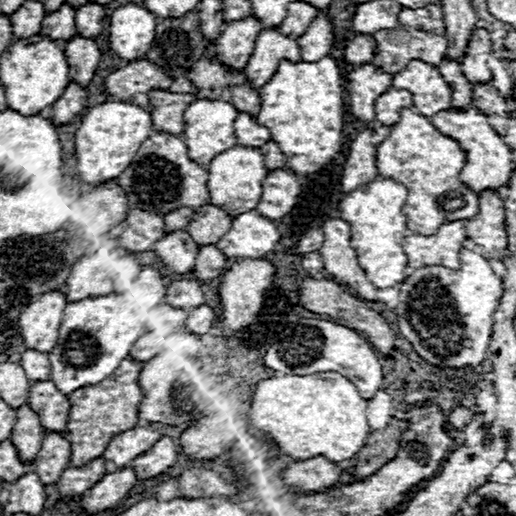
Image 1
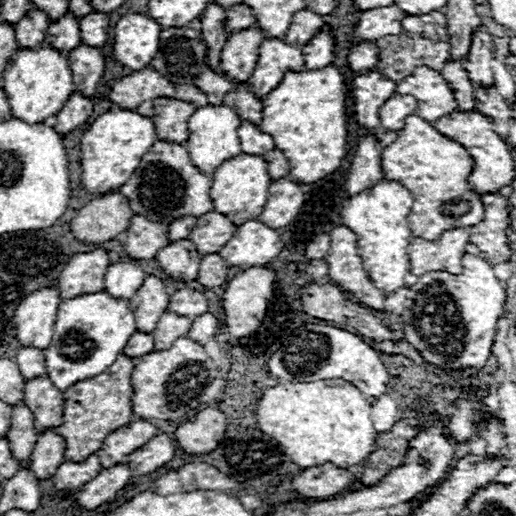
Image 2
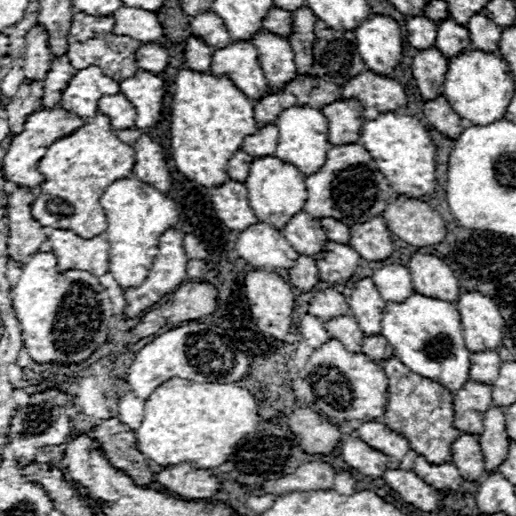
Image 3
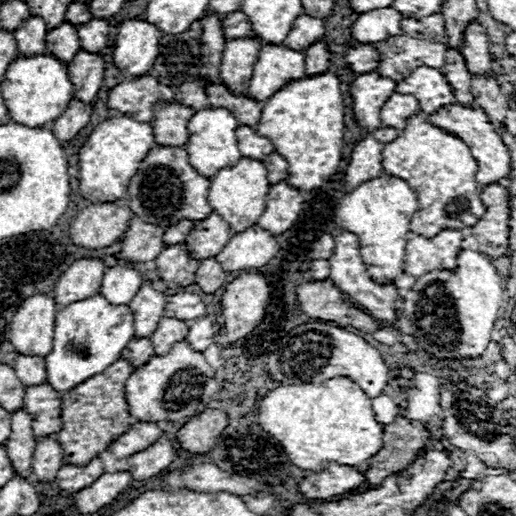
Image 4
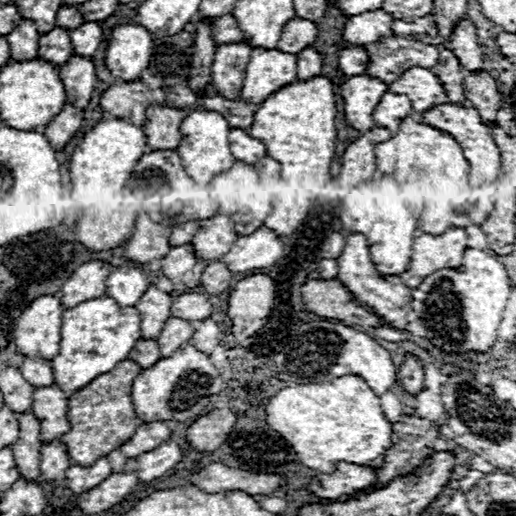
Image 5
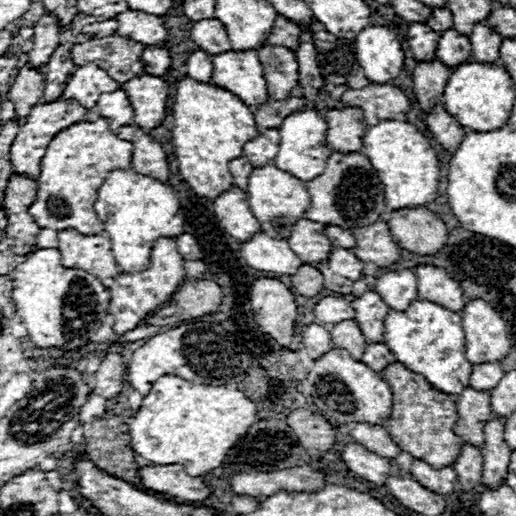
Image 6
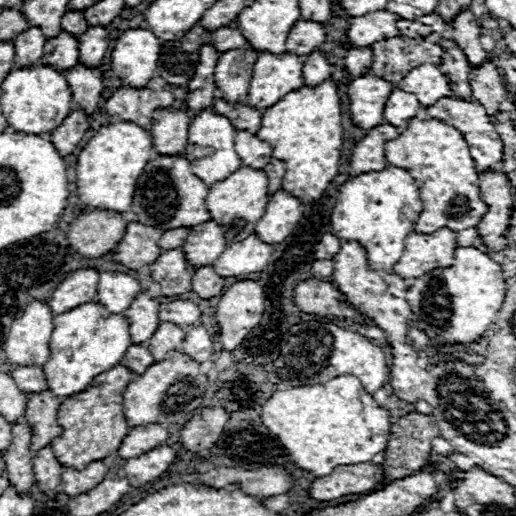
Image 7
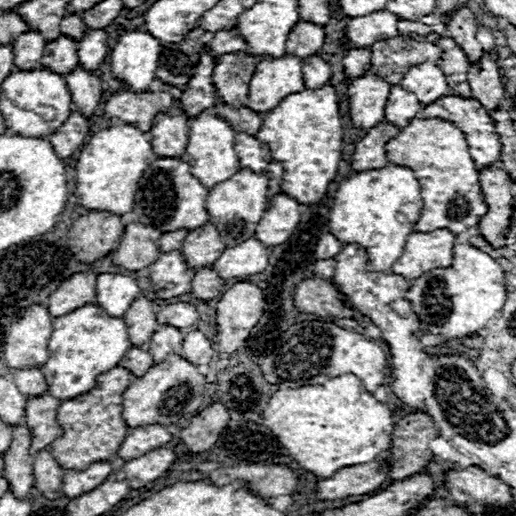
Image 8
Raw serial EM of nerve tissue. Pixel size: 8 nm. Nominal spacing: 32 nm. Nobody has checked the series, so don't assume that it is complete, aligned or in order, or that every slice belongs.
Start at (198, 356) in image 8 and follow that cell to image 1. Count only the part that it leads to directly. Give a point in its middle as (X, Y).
(200, 322)

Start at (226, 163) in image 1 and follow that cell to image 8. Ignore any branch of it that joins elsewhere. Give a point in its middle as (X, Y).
(236, 206)

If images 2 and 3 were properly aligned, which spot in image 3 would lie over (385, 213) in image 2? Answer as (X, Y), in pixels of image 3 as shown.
(130, 213)

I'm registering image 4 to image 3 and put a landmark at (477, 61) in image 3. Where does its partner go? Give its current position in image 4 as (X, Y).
(38, 61)

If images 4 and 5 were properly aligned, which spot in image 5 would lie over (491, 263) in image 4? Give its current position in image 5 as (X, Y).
(498, 262)

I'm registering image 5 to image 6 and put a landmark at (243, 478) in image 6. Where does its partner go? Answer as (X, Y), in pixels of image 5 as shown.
(279, 477)

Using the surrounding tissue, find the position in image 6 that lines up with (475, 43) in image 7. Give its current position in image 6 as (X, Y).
(40, 43)

